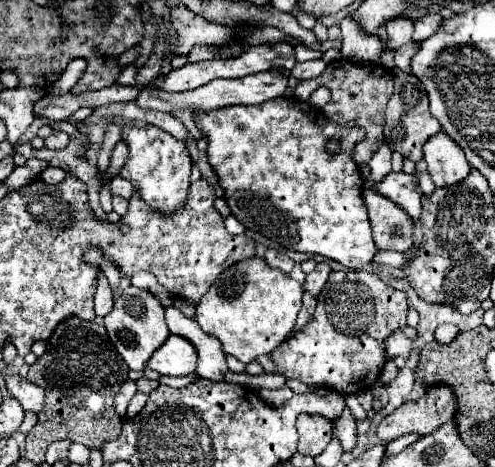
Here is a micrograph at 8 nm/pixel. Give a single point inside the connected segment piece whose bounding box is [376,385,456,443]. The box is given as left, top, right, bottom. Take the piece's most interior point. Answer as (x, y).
(437, 407)

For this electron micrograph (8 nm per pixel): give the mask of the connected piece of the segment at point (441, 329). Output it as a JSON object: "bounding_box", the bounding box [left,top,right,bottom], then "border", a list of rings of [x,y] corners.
{"bounding_box":[434,323,460,345],"border":[[[444,323],[444,325],[438,325],[438,327],[436,327],[434,341],[436,341],[436,343],[442,343],[442,345],[448,345],[448,343],[452,343],[452,341],[458,337],[458,333],[460,333],[458,327]]]}

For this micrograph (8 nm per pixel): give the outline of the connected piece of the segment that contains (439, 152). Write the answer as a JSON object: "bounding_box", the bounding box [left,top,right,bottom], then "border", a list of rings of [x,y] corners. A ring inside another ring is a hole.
{"bounding_box":[424,131,470,187],"border":[[[444,131],[432,135],[424,143],[424,161],[436,187],[448,187],[468,175],[470,165],[462,155],[462,149]]]}

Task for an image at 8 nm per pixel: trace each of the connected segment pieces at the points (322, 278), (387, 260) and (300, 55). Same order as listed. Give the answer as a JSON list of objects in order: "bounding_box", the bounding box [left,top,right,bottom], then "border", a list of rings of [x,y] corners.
[{"bounding_box":[304,263,332,297],"border":[[[318,263],[316,269],[312,273],[306,275],[306,283],[304,283],[304,289],[308,289],[314,297],[322,291],[324,283],[328,281],[328,275],[332,273],[332,269],[326,265],[326,263]]]},{"bounding_box":[374,251,410,267],"border":[[[376,251],[374,255],[374,263],[380,263],[380,265],[390,265],[390,267],[404,267],[410,259],[410,251],[406,253],[398,253],[398,251]]]},{"bounding_box":[294,42,322,62],"border":[[[301,42],[294,46],[294,50],[297,62],[305,62],[312,59],[320,59],[320,57],[322,57],[321,50],[310,50]]]}]

